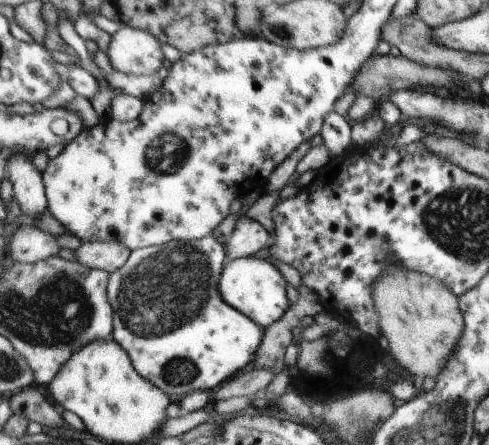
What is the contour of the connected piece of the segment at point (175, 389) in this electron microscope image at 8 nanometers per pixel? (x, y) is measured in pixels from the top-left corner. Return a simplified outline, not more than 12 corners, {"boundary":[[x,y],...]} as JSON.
{"boundary":[[211,235],[111,273],[113,339],[177,403],[250,369]]}

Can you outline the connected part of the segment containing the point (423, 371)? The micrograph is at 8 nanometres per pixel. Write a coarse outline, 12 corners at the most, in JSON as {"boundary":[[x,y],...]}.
{"boundary":[[393,268],[377,280],[381,341],[437,380],[463,332],[455,294]]}

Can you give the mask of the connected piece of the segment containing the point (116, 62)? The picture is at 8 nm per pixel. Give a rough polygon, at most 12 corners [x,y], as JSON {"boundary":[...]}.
{"boundary":[[126,25],[109,49],[114,71],[153,75],[168,66],[163,42]]}

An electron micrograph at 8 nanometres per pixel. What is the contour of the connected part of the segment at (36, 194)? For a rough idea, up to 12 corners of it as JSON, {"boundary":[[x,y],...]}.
{"boundary":[[27,154],[9,162],[21,213],[39,219],[49,207],[44,174]]}

